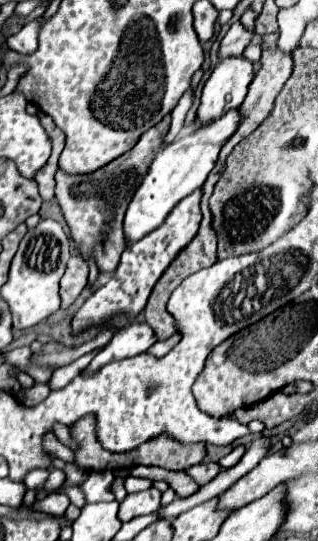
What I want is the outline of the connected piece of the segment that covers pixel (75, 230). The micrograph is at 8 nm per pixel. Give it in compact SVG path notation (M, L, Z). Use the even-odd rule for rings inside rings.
M167 116L155 128L147 130L129 152L109 162L105 168L79 176L67 174L63 170L55 172L55 198L71 228L71 236L75 244L83 248L85 258L95 258L99 272L113 272L119 266L119 258L127 246L127 240L123 236L123 212L127 210L127 204L135 194L139 180L143 180L143 176L147 174L151 160L161 150L161 142L169 130L169 122L171 116Z

